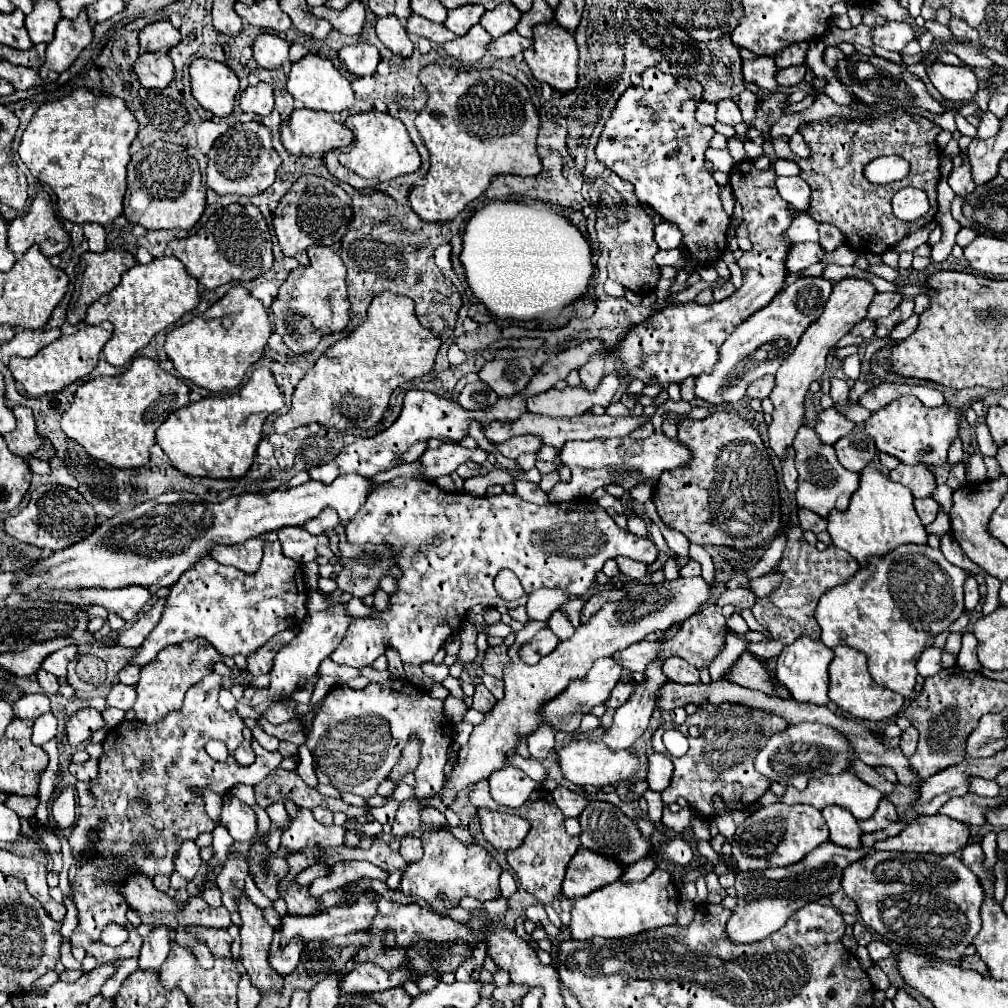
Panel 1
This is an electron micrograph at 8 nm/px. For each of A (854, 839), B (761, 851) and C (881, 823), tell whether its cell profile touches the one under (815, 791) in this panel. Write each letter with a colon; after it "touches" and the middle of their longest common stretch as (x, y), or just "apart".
A: touches (842, 808)
B: touches (790, 804)
C: touches (874, 811)

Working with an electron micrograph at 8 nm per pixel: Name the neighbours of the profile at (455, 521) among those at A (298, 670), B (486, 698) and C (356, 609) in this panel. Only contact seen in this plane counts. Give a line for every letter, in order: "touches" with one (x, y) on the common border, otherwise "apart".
A: touches (342, 639)
B: apart
C: touches (365, 617)

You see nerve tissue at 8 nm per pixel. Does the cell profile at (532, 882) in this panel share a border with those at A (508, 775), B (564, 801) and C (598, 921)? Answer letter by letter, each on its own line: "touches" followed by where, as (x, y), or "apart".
A: touches (530, 795)
B: touches (557, 805)
C: apart

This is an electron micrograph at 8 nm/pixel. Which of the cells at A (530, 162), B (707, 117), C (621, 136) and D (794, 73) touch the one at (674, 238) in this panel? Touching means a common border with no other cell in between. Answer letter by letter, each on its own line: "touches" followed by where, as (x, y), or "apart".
A: apart
B: apart
C: touches (678, 228)
D: apart

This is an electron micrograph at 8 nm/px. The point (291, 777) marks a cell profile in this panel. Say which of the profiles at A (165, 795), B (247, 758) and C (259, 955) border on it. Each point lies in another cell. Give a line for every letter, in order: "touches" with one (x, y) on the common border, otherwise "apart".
A: touches (266, 776)
B: apart
C: apart

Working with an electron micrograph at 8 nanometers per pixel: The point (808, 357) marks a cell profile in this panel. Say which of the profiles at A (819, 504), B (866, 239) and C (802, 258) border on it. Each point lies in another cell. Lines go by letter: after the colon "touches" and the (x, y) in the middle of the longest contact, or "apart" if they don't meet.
A: touches (796, 435)
B: apart
C: apart

